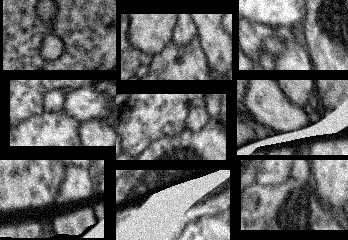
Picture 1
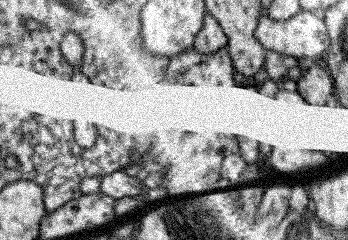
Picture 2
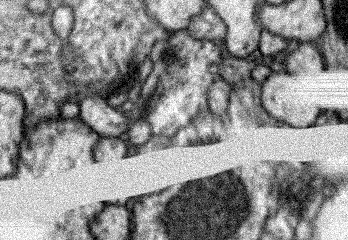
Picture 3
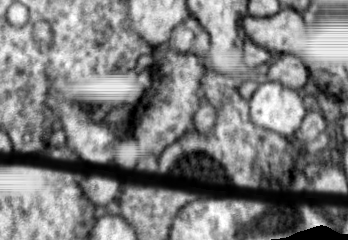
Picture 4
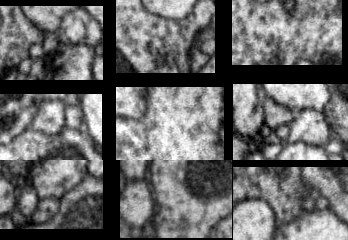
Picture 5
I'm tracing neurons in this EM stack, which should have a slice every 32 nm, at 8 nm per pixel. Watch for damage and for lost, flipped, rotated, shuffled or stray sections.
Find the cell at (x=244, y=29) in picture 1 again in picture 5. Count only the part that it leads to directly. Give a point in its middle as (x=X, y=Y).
(x=276, y=115)

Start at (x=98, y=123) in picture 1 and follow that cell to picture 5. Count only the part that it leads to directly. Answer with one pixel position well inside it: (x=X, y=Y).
(x=134, y=163)

